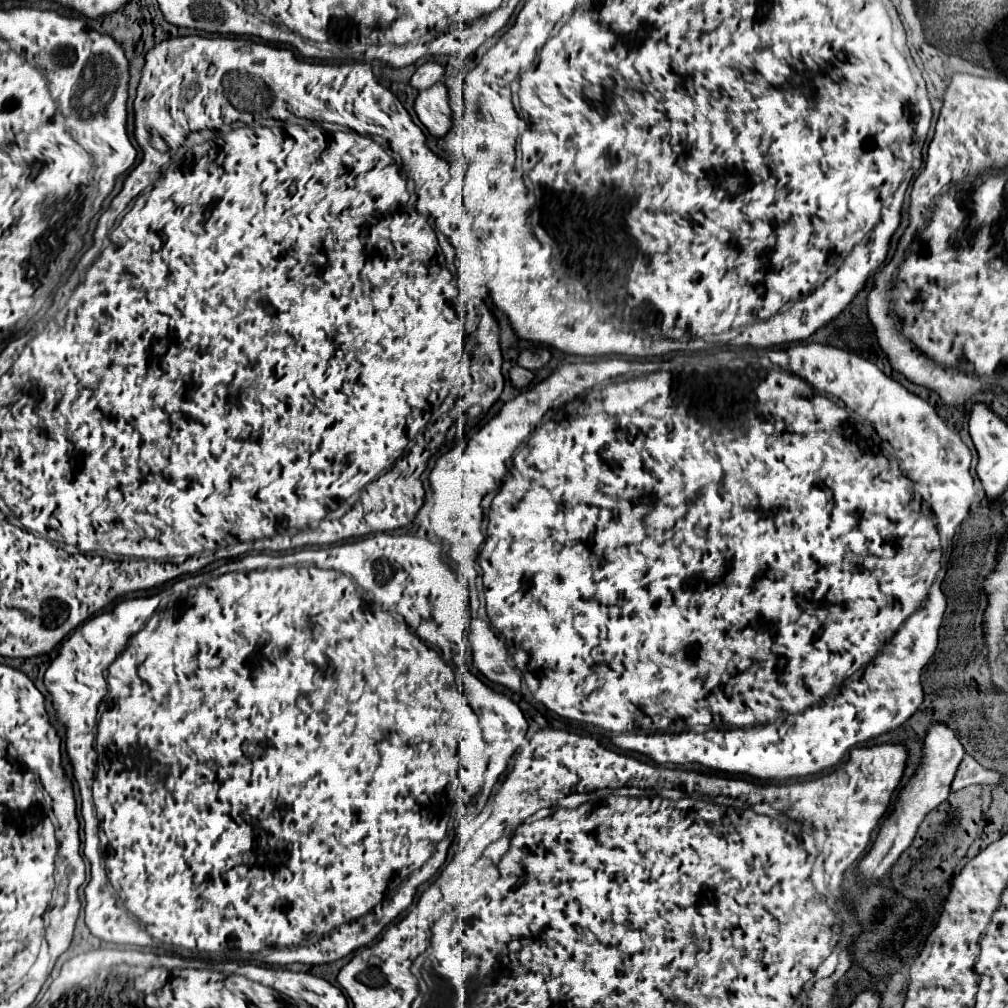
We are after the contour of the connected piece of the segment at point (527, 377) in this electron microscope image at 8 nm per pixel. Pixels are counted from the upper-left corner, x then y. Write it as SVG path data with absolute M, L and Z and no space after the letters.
M514 365L514 367L510 369L510 381L512 381L512 385L514 385L516 389L528 387L528 385L532 383L532 379L534 379L534 373L528 371L528 369L524 369L524 367L520 367L520 365Z

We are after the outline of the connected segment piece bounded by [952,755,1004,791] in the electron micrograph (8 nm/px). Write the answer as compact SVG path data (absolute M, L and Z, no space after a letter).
M966 755L964 761L960 763L960 769L956 773L956 779L952 781L952 789L962 789L968 787L972 783L978 785L1000 785L1002 783L1002 773L1000 771L992 771L992 769L984 769L982 765L976 763L974 757Z

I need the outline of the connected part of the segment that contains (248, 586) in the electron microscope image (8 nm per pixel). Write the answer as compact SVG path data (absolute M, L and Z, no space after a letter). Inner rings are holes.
M376 533L376 535L372 535L372 537L366 537L366 539L360 539L360 541L358 541L358 543L348 543L348 545L332 545L332 546L328 546L328 547L321 547L321 548L318 548L318 549L306 549L306 551L298 551L298 553L292 553L292 555L280 555L280 557L274 557L274 555L248 555L248 557L242 557L242 559L236 559L236 561L232 561L232 563L226 563L226 565L222 565L222 567L220 567L220 569L216 569L216 571L212 571L212 573L204 573L204 575L198 575L198 577L188 577L188 579L182 579L182 581L176 581L176 582L175 582L175 583L174 583L174 585L170 585L170 587L166 587L166 589L162 589L162 591L160 591L160 593L158 593L158 595L152 595L152 597L136 597L136 599L126 599L126 601L120 601L120 603L116 603L116 605L114 605L114 607L112 607L112 609L110 609L110 611L104 611L104 613L100 613L100 615L96 615L96 617L92 617L92 619L90 619L90 621L86 621L86 623L84 623L84 625L80 625L80 627L78 627L78 629L74 629L74 633L72 633L72 635L70 635L70 637L68 637L68 639L66 639L66 641L62 641L62 645L60 645L60 651L58 651L58 655L56 655L56 659L54 659L54 661L52 661L52 663L50 663L50 667L48 667L48 671L46 671L46 675L44 675L44 685L46 685L46 689L48 689L48 693L50 693L50 695L52 695L52 705L54 705L54 711L56 711L56 717L58 717L58 721L60 721L60 723L66 723L66 753L68 753L68 759L70 759L70 763L72 763L72 769L74 769L74 779L76 779L76 783L78 783L78 789L80 789L80 797L82 797L82 819L84 819L84 833L86 833L86 845L84 845L84 855L86 855L86 857L88 857L88 861L90 861L90 867L92 867L92 869L90 869L90 873L92 873L92 879L90 879L90 883L88 883L88 885L86 885L86 889L84 889L84 899L86 899L86 907L84 907L84 913L86 913L86 917L84 917L84 919L86 919L86 927L88 927L88 929L90 929L90 933L92 933L92 935L94 935L94 937L98 937L98 939L102 939L102 941L108 941L108 943L116 943L116 945L140 945L140 947L142 947L142 929L144 929L144 931L146 931L146 933L150 933L150 935L152 935L152 937L156 937L156 939L158 939L158 941L162 941L162 943L166 943L166 945L174 945L174 947L184 947L184 949L190 949L190 951L208 951L208 953L220 953L220 955L226 955L226 957L230 957L230 959L236 959L236 961L238 961L238 959L246 959L246 957L248 957L248 959L256 959L256 961L262 961L262 963L268 963L268 965L288 965L288 963L310 963L310 965L324 965L324 963L332 963L332 961L338 961L338 959L342 959L342 957L346 957L346 955L350 955L350 953L352 953L352 951L356 951L356 949L360 949L360 947L366 947L366 945L370 945L370 943L372 943L372 941L374 941L374 939L376 939L376 937L378 937L378 935L380 935L380 931L382 931L382 929L384 929L384 927L386 927L386 925L390 925L390 923L392 923L392 921L394 921L394 919L396 919L396 917L398 917L398 915L400 915L400 913L402 913L402 911L404 911L404 910L409 910L409 909L410 909L410 908L411 908L411 906L412 906L412 904L413 904L413 903L412 903L412 899L414 899L414 896L415 896L415 894L416 894L416 891L417 891L417 888L418 888L418 887L419 887L419 886L420 886L420 885L421 885L421 884L423 884L423 883L424 883L424 882L426 882L426 881L427 881L427 880L429 880L429 877L430 877L430 875L431 875L431 874L432 874L432 875L433 875L433 872L434 872L434 871L435 871L435 870L436 870L436 868L437 868L437 867L441 867L441 866L442 866L442 865L443 865L443 863L444 863L444 862L445 862L445 860L446 860L446 857L447 857L447 852L448 852L448 849L449 849L449 847L450 847L450 844L451 844L451 842L449 842L449 841L452 841L452 837L451 837L451 835L450 835L450 836L447 836L447 837L446 837L446 831L448 831L448 823L450 823L450 821L452 821L452 817L450 817L450 797L448 797L448 789L450 789L450 783L452 783L452 779L454 779L454 775L456 775L456 773L458 773L458 769L460 769L460 759L458 759L458 741L460 741L460 739L462 739L462 735L468 735L468 733L466 733L466 729L464 729L464 727L462 727L462 725L464 725L464 723L462 723L462 721L478 721L478 719L480 719L480 725L482 725L482 733L484 733L484 741L486 741L486 753L489 753L489 756L490 756L490 757L488 757L488 758L489 758L489 761L488 761L488 769L486 769L486 777L484 777L484 783L482 783L482 786L483 786L483 784L484 784L484 787L480 787L480 791L478 791L478 793L476 793L476 796L477 796L477 795L478 795L478 794L479 794L479 792L480 792L480 795L478 795L478 799L476 799L476 801L474 801L474 807L476 807L476 809L482 809L482 807L484 807L484 803L486 803L486 799L488 799L488 795L490 795L490 791L492 791L492 787L494 787L494 783L496 783L496 781L498 781L498 777L500 777L500 775L502 775L502 773L504 773L504 771L506 771L506 769L508 769L508 763L510 763L510 759L512 759L512 757L514 757L514 753L516 753L516 751L518 751L518 749L520 749L520 747L522 747L522 745L524 745L524 743L526 743L526 733L528 733L528 723L526 723L526 717L524 717L524 713L522 713L522 709L520 709L520 707L519 707L519 706L518 706L518 705L516 705L516 703L514 703L514 701L512 701L512 699L508 699L508 697L506 697L506 695L502 695L502 693L496 693L496 691L494 691L494 690L493 690L493 689L491 689L491 688L490 688L490 687L489 687L489 686L487 686L487 685L486 685L486 684L484 684L484 683L483 683L483 682L482 682L482 681L481 681L481 680L480 680L480 679L479 679L479 678L478 678L478 677L476 677L476 675L474 675L474 674L472 674L472 673L471 673L471 672L470 672L470 670L469 670L469 669L468 669L468 667L467 667L467 666L466 666L466 665L461 665L461 666L459 666L459 667L458 667L458 668L455 668L455 679L454 679L454 671L452 671L452 669L450 669L450 667L448 667L448 665L446 665L446 663L444 663L444 661L460 661L460 655L462 655L462 653L466 653L466 651L468 651L468 650L469 650L469 639L468 639L468 635L469 635L469 632L470 632L470 621L471 621L471 616L470 616L470 603L469 603L469 589L468 589L468 581L469 581L469 580L470 580L470 579L469 579L469 577L467 577L467 576L477 576L477 571L476 571L476 569L475 569L475 567L474 567L474 566L476 566L476 561L475 561L475 560L476 560L476 558L477 558L477 554L478 554L478 553L476 553L476 557L474 557L474 563L472 563L472 565L470 565L470 567L466 567L466 565L462 565L462 567L458 567L458 563L456 563L456 561L454 561L454 559L452 559L452 557L450 557L450 543L448 543L448 541L444 541L444 539L440 539L440 540L441 540L441 544L442 544L442 549L440 549L440 545L438 545L438 553L434 553L434 551L432 551L432 553L430 553L430 551L428 551L428 549L430 549L430 545L434 545L434 543L430 543L430 541L426 541L426 539L420 539L420 537L416 537L416 535L390 535L390 533ZM138 623L144 623L144 629L140 629L140 633L136 633L136 631L138 631ZM106 669L108 669L108 693L106 693L106 681L104 681L104 671L106 671ZM140 747L146 747L146 749L148 749L148 761L140 761L140 757L144 757L144 749L140 749Z

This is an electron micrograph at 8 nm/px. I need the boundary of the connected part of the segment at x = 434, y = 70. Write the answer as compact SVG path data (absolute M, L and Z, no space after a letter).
M428 61L416 69L416 73L410 79L410 85L416 87L418 91L422 91L422 89L428 89L434 83L438 83L442 79L442 75L444 75L444 67L436 61Z

